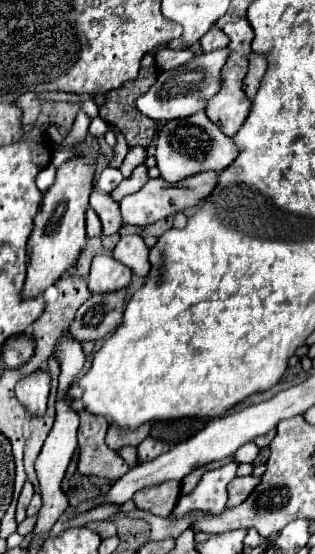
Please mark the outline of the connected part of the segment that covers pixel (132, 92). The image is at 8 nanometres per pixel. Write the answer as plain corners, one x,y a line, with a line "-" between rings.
148,53
148,55
142,59
138,79
128,81
128,83
124,83
120,89
114,89
114,91
106,93
104,103
100,105
100,119
104,119
106,123
112,123
112,125
126,137
126,141
128,141
130,147
134,147
134,145
146,147
146,145
152,143
156,121
144,117
144,115
134,107
134,101
136,101
136,97
140,97
142,93
146,93
146,91
152,87
152,83
156,81
156,77
158,77
158,69
156,69
156,65
154,65
154,53

